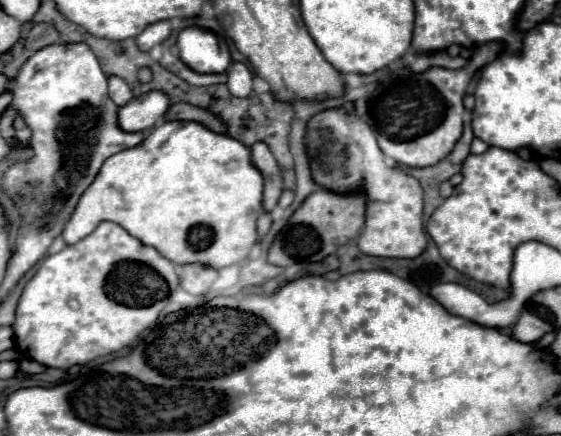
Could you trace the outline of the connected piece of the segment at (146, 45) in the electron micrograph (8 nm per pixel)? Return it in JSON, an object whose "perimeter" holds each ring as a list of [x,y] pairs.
{"perimeter":[[[158,21],[158,23],[152,23],[150,27],[146,27],[138,37],[136,37],[136,45],[140,51],[150,51],[154,45],[166,41],[172,33],[172,27],[170,27],[170,21]]]}

